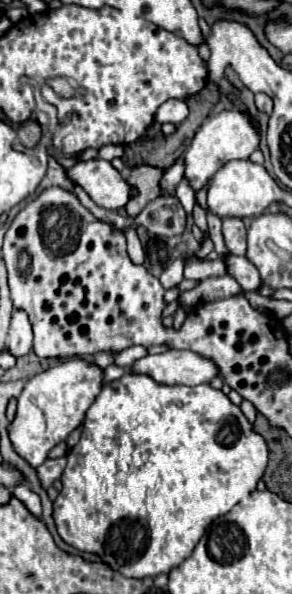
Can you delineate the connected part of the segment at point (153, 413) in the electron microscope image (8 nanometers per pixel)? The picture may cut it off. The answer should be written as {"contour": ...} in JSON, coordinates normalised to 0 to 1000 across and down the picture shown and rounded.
{"contour":[[[432,623],[432,630],[390,643],[356,646],[349,660],[336,663],[336,673],[308,684],[295,694],[288,721],[274,744],[233,761],[233,781],[212,798],[212,825],[199,838],[185,842],[185,875],[199,886],[199,899],[212,909],[274,929],[308,929],[342,936],[356,946],[377,949],[397,963],[438,973],[493,973],[493,970],[541,970],[555,963],[582,963],[596,953],[610,953],[651,929],[664,926],[664,916],[692,906],[705,896],[705,886],[740,875],[747,869],[788,862],[788,855],[822,845],[836,835],[849,835],[884,808],[904,798],[904,788],[918,781],[918,747],[911,741],[870,727],[863,714],[822,690],[822,684],[795,680],[788,670],[760,660],[726,653],[719,646],[685,646],[685,650],[575,650],[575,646],[541,646],[527,636],[507,630],[459,630],[452,623]]]}

